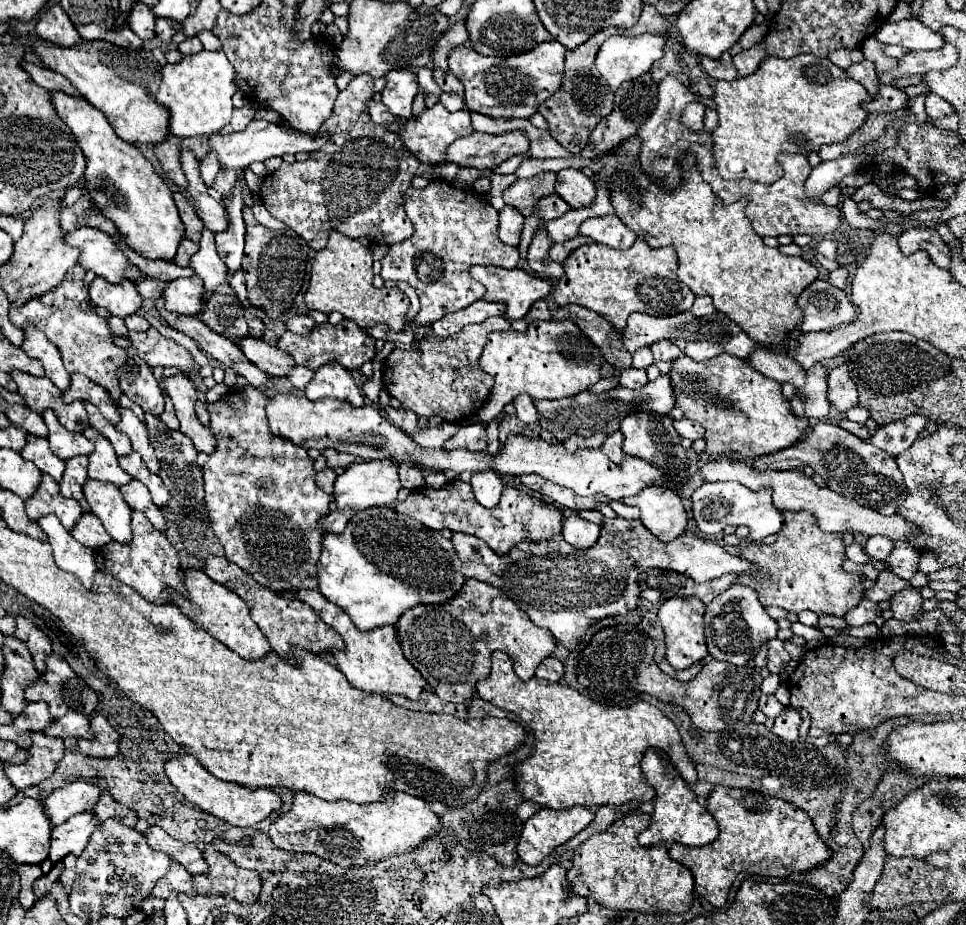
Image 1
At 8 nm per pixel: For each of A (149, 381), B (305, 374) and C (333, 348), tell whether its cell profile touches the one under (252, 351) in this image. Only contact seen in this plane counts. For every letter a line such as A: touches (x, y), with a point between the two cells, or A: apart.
A: apart
B: touches (291, 370)
C: touches (287, 354)

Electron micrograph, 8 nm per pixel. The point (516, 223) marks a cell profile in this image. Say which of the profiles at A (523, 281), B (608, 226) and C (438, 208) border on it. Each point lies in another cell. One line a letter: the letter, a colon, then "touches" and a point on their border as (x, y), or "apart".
A: apart
B: apart
C: touches (499, 237)

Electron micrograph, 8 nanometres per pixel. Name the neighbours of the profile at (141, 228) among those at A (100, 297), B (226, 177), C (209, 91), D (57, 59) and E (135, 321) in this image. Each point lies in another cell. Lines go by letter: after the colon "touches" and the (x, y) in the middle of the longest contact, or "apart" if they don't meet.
A: apart
B: apart
C: apart
D: touches (109, 121)
E: apart

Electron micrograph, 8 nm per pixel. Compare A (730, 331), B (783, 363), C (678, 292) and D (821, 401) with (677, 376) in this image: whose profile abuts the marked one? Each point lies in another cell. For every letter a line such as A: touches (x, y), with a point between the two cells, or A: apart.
A: touches (714, 356)
B: touches (761, 372)
C: apart
D: touches (796, 414)

